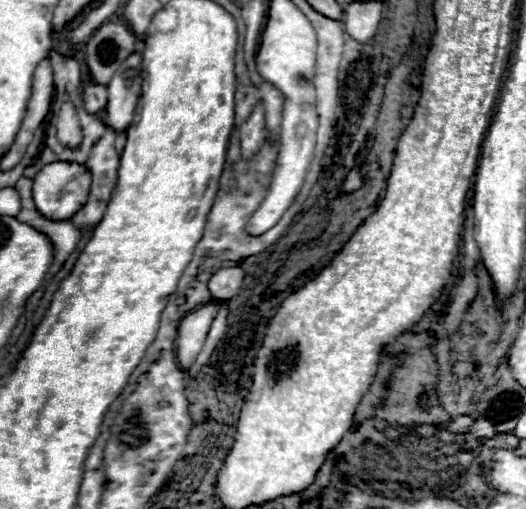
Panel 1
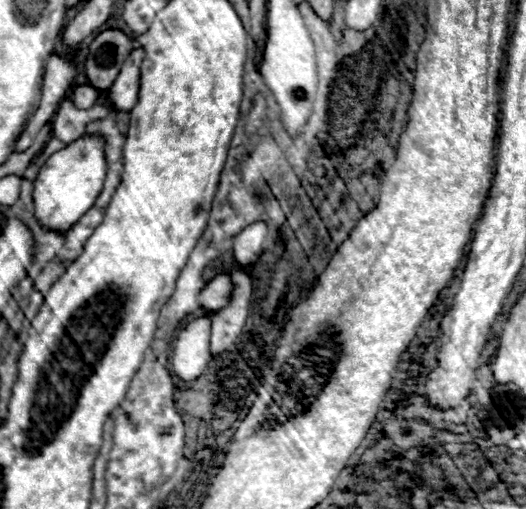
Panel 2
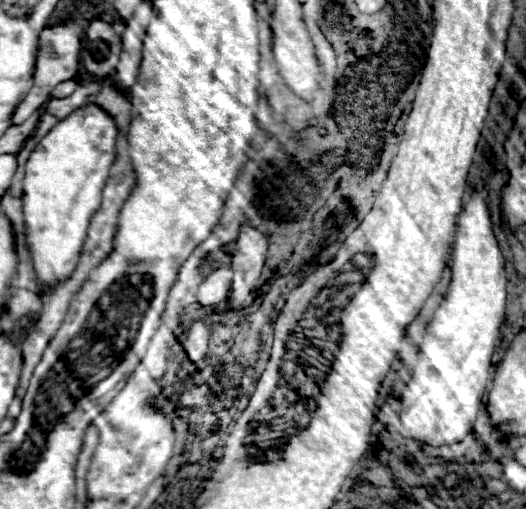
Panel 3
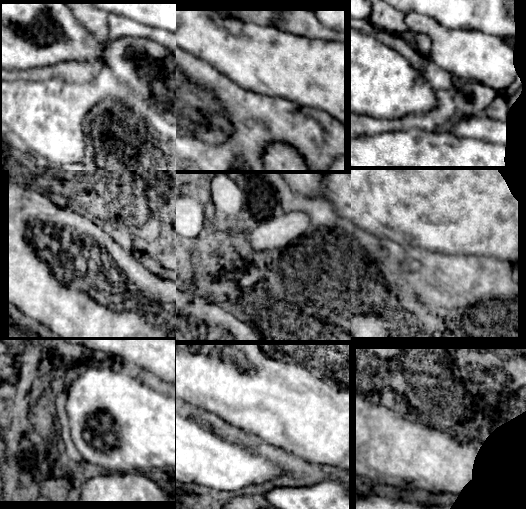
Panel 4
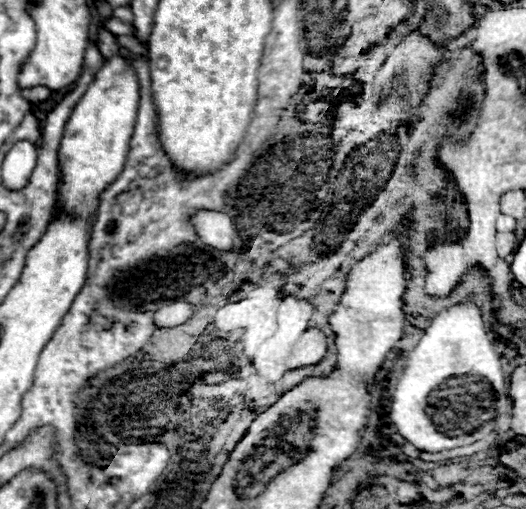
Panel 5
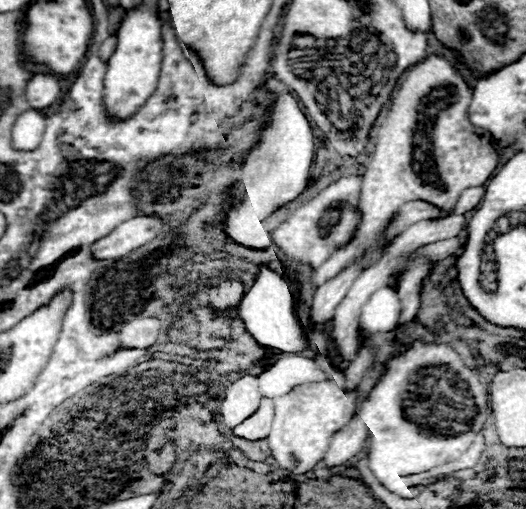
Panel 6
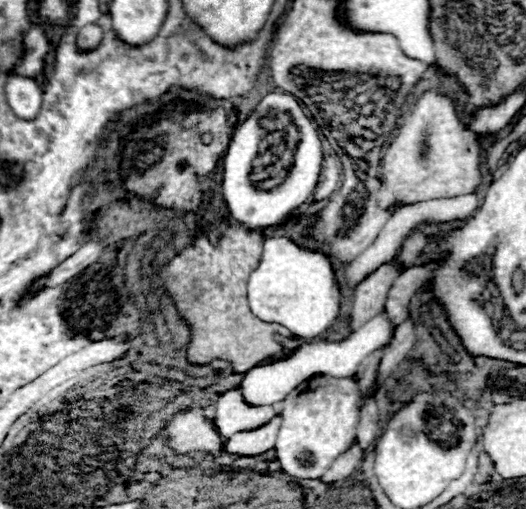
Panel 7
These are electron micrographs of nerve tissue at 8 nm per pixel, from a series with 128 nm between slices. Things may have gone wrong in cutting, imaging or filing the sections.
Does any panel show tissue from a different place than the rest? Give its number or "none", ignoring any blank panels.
none

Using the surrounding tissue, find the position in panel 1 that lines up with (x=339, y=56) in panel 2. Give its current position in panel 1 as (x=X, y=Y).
(x=342, y=46)

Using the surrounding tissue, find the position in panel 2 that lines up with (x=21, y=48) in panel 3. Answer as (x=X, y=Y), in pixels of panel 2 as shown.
(x=33, y=56)

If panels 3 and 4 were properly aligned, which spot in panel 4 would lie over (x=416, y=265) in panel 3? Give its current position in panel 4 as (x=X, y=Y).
(x=251, y=419)

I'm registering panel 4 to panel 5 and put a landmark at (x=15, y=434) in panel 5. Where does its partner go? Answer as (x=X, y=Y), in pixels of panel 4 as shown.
(x=88, y=10)

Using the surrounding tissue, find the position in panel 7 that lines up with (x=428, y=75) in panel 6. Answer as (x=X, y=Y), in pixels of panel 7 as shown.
(x=438, y=80)

